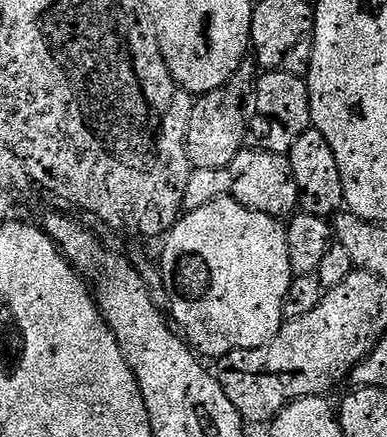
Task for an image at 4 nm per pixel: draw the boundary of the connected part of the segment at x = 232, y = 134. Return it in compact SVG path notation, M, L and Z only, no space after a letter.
M249 62L242 64L238 72L223 86L196 97L185 143L189 150L189 163L194 169L228 168L229 163L246 147L245 131L249 124L251 128L250 108L255 96L255 71L253 72L252 67L254 65Z

